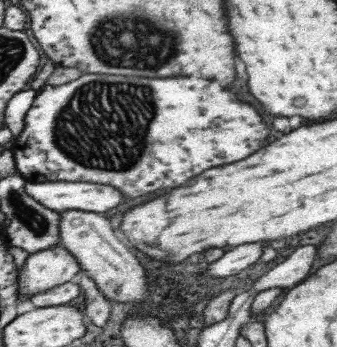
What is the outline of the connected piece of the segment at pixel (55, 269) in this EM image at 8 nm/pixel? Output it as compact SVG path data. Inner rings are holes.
M62 244L50 250L32 254L26 258L26 262L18 272L18 278L16 278L18 294L22 294L24 302L28 302L36 294L42 294L70 280L76 280L78 272L80 272L80 266Z

